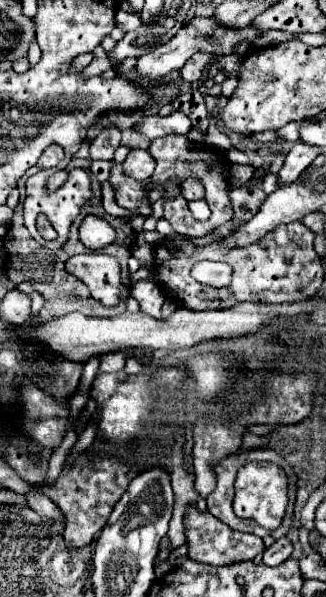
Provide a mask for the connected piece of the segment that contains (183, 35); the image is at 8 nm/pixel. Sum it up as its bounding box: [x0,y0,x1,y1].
[136,17,262,81]

